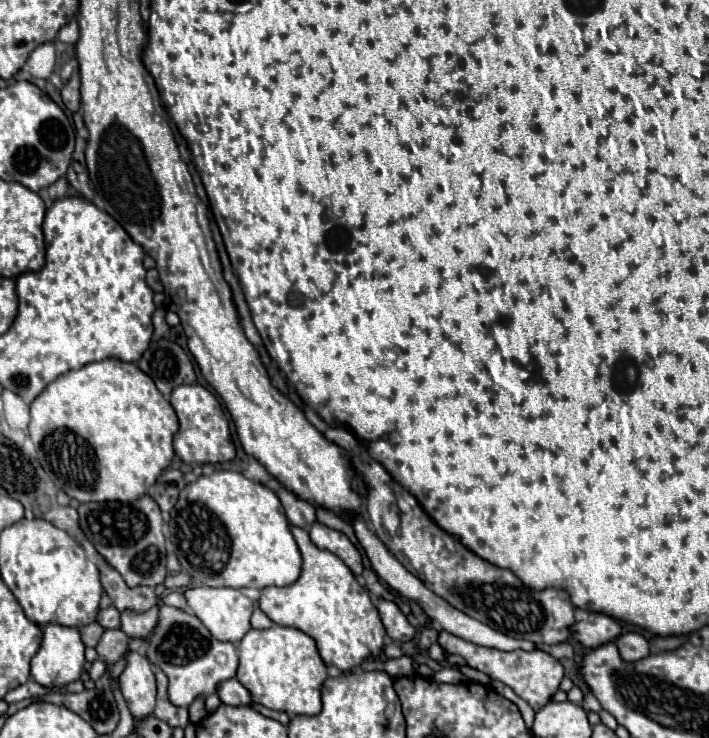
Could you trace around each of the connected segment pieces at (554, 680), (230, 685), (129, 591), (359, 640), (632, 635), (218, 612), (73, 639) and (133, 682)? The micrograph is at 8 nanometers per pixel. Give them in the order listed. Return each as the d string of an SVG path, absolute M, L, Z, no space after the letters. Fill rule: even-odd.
M439 632L439 644L449 654L463 656L471 668L477 668L477 670L485 672L487 676L491 676L493 680L499 680L499 682L507 684L519 698L529 702L529 706L535 712L551 702L551 698L555 696L555 692L559 690L559 684L563 680L563 666L559 664L559 660L555 660L551 654L547 654L543 650L501 652L501 650L495 650L495 648L485 648L485 646L465 642L465 640L461 640L453 634L447 634L447 632Z
M235 678L221 682L217 686L217 696L221 698L223 704L229 704L229 706L247 706L251 702L249 692Z
M101 558L101 584L105 588L105 592L111 596L113 606L123 612L123 610L135 610L135 612L143 612L147 608L151 608L153 604L157 604L157 596L153 592L153 588L129 588L125 584L125 580L121 578L121 574Z
M291 526L291 534L303 556L301 576L297 578L297 582L283 588L263 588L259 608L275 624L297 628L309 634L317 642L323 662L333 664L343 672L357 668L363 658L377 658L383 650L385 628L381 624L379 612L371 602L371 594L355 580L353 572L335 554L319 550L309 540L307 530Z
M627 632L627 634L619 636L615 640L615 644L617 644L617 648L621 652L621 658L625 662L633 662L633 660L641 660L641 658L649 656L647 640L637 632Z
M195 586L185 590L185 598L193 614L209 628L209 632L217 640L225 642L239 642L247 630L251 628L249 618L253 614L253 602L237 588L209 588L209 586Z
M49 624L43 630L41 648L33 656L33 660L30 663L30 673L33 676L33 680L37 684L41 684L41 686L47 686L47 688L65 688L67 684L79 680L81 672L83 672L83 664L85 664L83 650L85 650L85 644L81 642L81 636L79 636L77 628Z
M137 652L127 654L127 668L119 678L121 692L133 714L133 720L145 720L153 716L155 708L155 674L145 656Z

